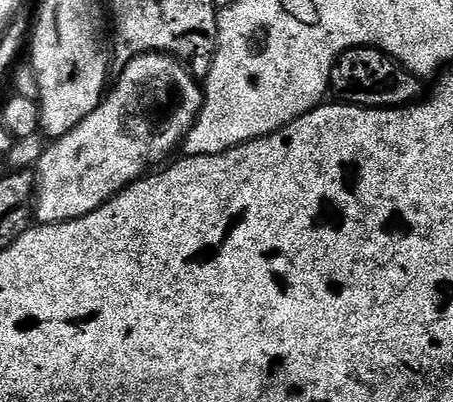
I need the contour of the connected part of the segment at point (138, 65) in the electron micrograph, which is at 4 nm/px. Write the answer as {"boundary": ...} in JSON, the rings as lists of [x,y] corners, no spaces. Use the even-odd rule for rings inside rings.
{"boundary":[[[141,54],[121,69],[118,83],[107,89],[102,103],[87,118],[80,120],[72,132],[53,139],[40,156],[36,167],[36,201],[33,208],[34,218],[41,225],[68,222],[71,218],[83,218],[96,212],[125,186],[138,181],[151,168],[165,163],[171,157],[169,154],[185,143],[188,132],[194,127],[194,121],[202,111],[204,90],[199,79],[178,59],[171,58],[169,54]]]}

